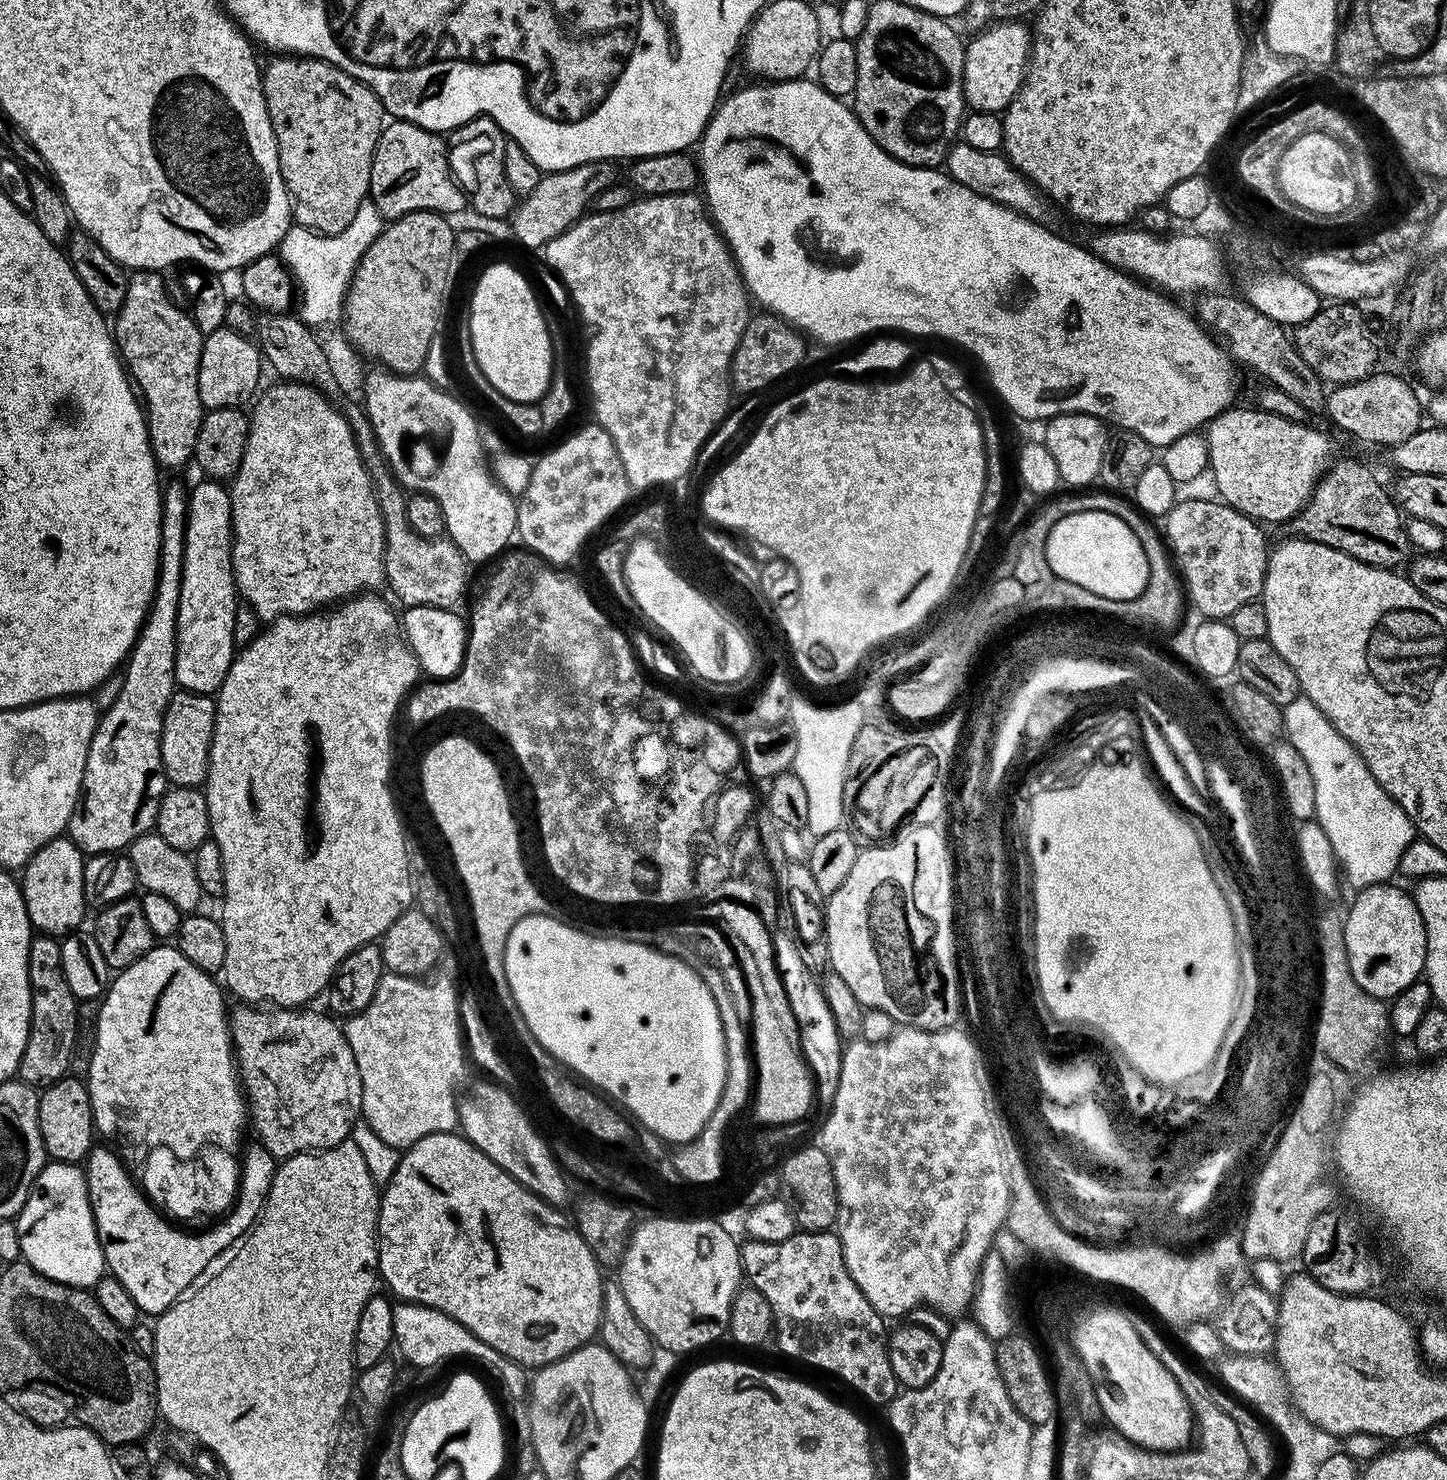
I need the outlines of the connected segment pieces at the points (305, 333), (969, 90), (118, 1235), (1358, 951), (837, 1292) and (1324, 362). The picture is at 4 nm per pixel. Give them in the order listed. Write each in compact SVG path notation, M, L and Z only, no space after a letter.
M260 312L256 318L256 330L254 333L255 343L258 345L263 359L277 372L279 379L284 382L295 382L297 384L310 384L317 388L327 400L331 400L337 408L343 412L346 422L352 427L352 433L356 436L356 441L360 447L360 453L364 459L364 464L368 471L372 473L372 485L376 487L376 497L382 510L384 519L384 529L386 530L386 546L384 547L384 578L387 587L392 587L392 592L401 600L401 605L413 608L414 606L434 606L435 608L457 607L456 603L464 596L464 591L468 588L468 568L470 562L458 550L458 546L453 540L447 538L437 538L431 540L422 534L418 534L406 522L406 502L408 496L405 489L397 484L392 477L392 471L388 468L388 463L384 461L384 455L380 452L380 446L376 441L376 435L372 429L372 424L368 421L368 414L363 407L351 395L344 393L338 388L337 379L334 378L333 371L330 370L329 363L323 354L321 337L306 323L300 319L299 315L288 312Z
M1015 19L997 22L973 35L964 45L964 103L974 112L994 112L1003 113L1009 102L1016 96L1016 91L1020 89L1020 83L1024 80L1024 70L1028 67L1028 49L1030 47L1030 28L1024 25L1024 22L1017 22Z
M250 1144L242 1152L240 1191L236 1194L236 1203L223 1219L213 1223L216 1225L205 1232L183 1232L180 1229L183 1227L165 1219L160 1209L144 1195L144 1189L134 1179L133 1173L124 1169L123 1162L110 1149L96 1146L89 1152L86 1161L88 1197L92 1203L96 1233L104 1251L104 1263L110 1275L126 1286L130 1298L138 1302L141 1313L148 1315L149 1312L149 1317L155 1318L174 1306L174 1302L217 1263L215 1260L228 1247L229 1251L260 1219L260 1211L274 1182L278 1160L265 1150L263 1144Z
M1385 882L1355 893L1348 916L1343 917L1346 954L1353 978L1364 991L1391 1002L1421 979L1426 962L1426 926L1411 895Z
M796 1230L792 1236L782 1242L760 1241L751 1238L745 1239L745 1241L740 1244L740 1266L747 1283L751 1287L757 1288L762 1294L762 1298L766 1298L766 1302L770 1306L774 1325L774 1341L776 1340L777 1346L792 1360L801 1360L802 1363L809 1364L812 1368L821 1368L824 1372L833 1372L842 1383L849 1384L862 1399L869 1400L872 1404L881 1404L881 1406L891 1404L898 1395L898 1381L894 1374L894 1366L890 1366L890 1358L888 1357L886 1328L884 1332L886 1320L885 1317L874 1310L874 1306L870 1306L870 1302L866 1302L866 1294L862 1294L862 1290L858 1290L854 1278L850 1278L850 1270L846 1270L846 1262L842 1258L842 1242L835 1231L805 1232Z
M1332 302L1321 307L1305 324L1295 325L1294 343L1298 354L1310 371L1318 376L1328 386L1339 386L1351 380L1364 380L1373 375L1377 367L1377 352L1374 337L1368 333L1368 324L1359 312L1357 305L1352 302Z

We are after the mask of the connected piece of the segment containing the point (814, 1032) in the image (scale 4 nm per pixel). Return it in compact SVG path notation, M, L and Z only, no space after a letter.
M786 927L771 929L772 945L776 951L776 969L780 972L786 998L790 998L790 1010L798 1022L800 1031L800 1048L804 1052L804 1061L814 1077L814 1096L817 1101L830 1102L836 1096L842 1066L842 1041L838 1026L834 1026L834 1014L826 1006L824 989L817 973L809 970L798 955L794 942L786 935Z

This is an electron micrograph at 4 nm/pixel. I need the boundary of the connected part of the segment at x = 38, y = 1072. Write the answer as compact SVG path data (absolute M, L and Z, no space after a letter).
M37 935L32 941L28 969L32 982L32 1030L20 1059L19 1079L33 1086L57 1084L69 1075L76 1039L80 1036L80 1008L63 972L61 941L54 936Z

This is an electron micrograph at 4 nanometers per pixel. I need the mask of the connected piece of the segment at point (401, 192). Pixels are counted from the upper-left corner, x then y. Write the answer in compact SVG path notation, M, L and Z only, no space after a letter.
M393 119L380 131L374 162L370 166L368 194L385 222L415 212L438 212L441 216L455 217L455 212L466 208L466 197L448 164L449 145L445 137L431 132L409 120Z

